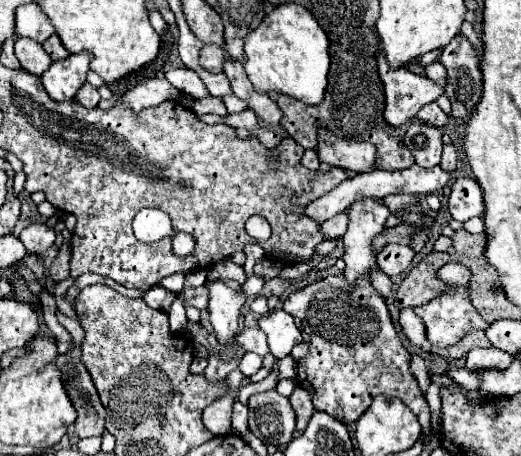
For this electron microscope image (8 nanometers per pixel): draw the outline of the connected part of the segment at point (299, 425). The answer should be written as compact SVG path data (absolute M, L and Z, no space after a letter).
M296 388L292 394L290 394L290 404L296 412L296 430L304 430L312 412L314 412L314 406L312 406L312 400L310 400L310 394L304 390L304 388Z

